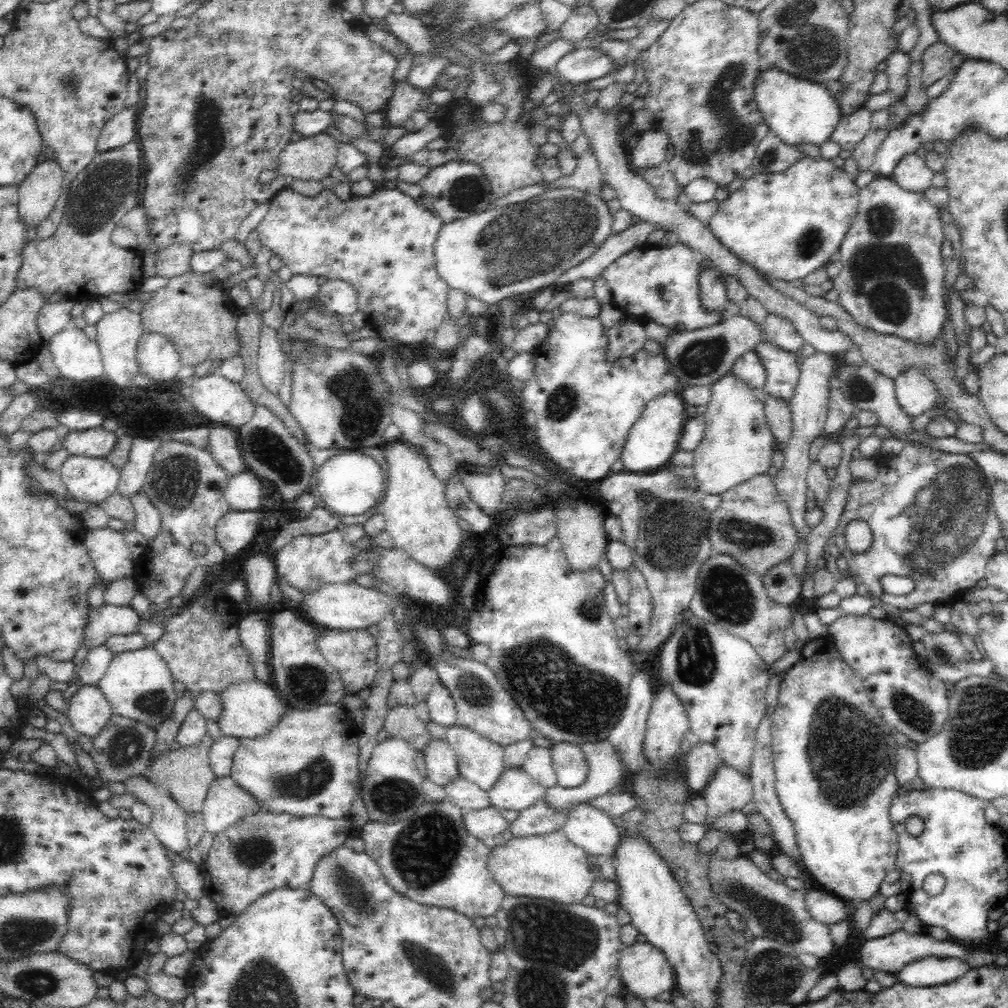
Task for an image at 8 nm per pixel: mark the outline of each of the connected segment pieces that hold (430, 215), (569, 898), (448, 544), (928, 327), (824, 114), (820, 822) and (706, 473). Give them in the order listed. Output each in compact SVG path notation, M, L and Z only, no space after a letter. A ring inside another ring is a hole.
M385 188L375 190L371 196L352 195L346 201L340 201L328 190L310 199L291 189L283 189L269 203L267 215L255 229L262 244L272 248L293 274L328 276L350 282L356 289L358 310L366 313L368 324L384 329L389 338L396 338L402 344L428 341L445 322L450 288L436 270L433 253L434 241L444 222L428 205L420 205L400 190ZM388 310L397 310L394 322L386 319Z
M560 831L512 838L504 846L493 847L488 856L488 867L494 881L502 886L507 895L542 898L558 904L582 904L582 900L591 894L597 880L594 869L586 861L587 852L570 842Z
M400 439L392 443L383 443L389 464L388 477L386 478L385 492L379 505L379 511L385 518L385 532L402 548L408 557L421 566L432 571L441 571L446 566L452 566L456 553L463 548L464 531L458 525L459 517L453 511L445 497L445 485L430 470L424 455L417 448L404 444Z
M876 176L864 189L859 190L858 199L859 205L855 217L852 218L850 228L843 238L838 250L839 259L843 266L838 275L832 280L834 290L838 290L839 292L838 301L842 303L842 306L844 306L848 313L854 317L854 320L856 320L858 324L866 328L870 328L879 334L888 334L912 341L927 343L940 334L940 330L943 328L942 324L944 324L944 320L946 320L946 308L942 301L942 288L944 288L946 263L944 259L942 259L940 253L942 244L945 241L945 236L942 231L943 223L940 218L940 211L932 203L928 202L924 194L904 191L890 177Z
M776 69L764 71L760 76L755 89L755 98L769 129L790 146L824 144L831 140L832 134L843 118L837 99L825 85L796 78Z
M828 633L809 639L799 651L800 660L781 675L777 705L771 714L776 792L792 823L801 865L814 886L826 886L849 904L870 900L885 876L895 871L899 849L889 814L892 800L900 793L895 777L897 732L885 724L863 682L843 660Z
M732 371L711 384L711 398L707 405L704 438L694 451L695 477L699 493L722 494L750 478L766 474L772 466L776 442L773 439L767 416L765 392L754 388Z

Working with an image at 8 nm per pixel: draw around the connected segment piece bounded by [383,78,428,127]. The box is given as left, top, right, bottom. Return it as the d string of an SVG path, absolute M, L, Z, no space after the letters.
M406 78L395 83L394 95L383 111L385 122L391 127L406 127L416 112L421 110L422 100L428 96L422 89L412 88Z

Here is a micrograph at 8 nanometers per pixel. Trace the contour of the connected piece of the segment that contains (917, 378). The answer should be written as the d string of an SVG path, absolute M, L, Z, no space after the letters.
M908 367L893 381L898 404L906 414L915 417L936 406L938 387L918 367Z

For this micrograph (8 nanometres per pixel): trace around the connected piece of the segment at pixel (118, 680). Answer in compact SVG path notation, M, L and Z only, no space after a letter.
M148 646L140 650L115 654L106 675L96 686L103 692L114 715L141 722L157 731L175 706L177 696L174 681L166 662Z

